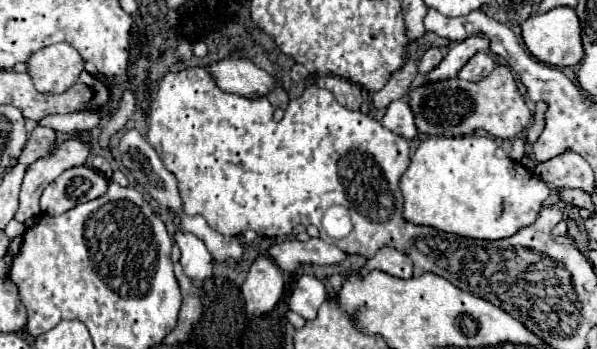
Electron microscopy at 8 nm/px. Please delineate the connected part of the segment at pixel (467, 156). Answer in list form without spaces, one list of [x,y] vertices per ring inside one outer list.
[[[428,136],[412,156],[410,168],[402,174],[400,188],[404,194],[404,218],[408,222],[480,240],[508,238],[514,236],[520,228],[530,226],[536,220],[542,202],[550,194],[548,186],[536,174],[530,174],[522,164],[508,158],[508,154],[496,144],[496,140],[488,136]]]

